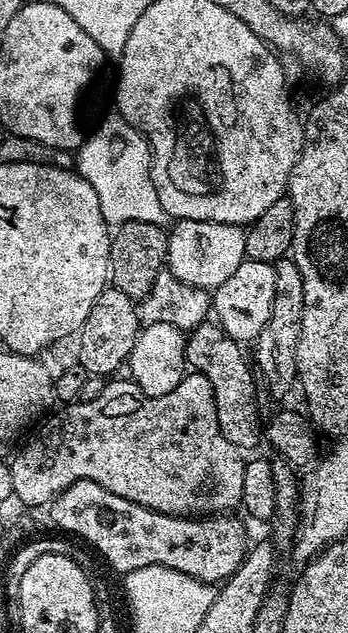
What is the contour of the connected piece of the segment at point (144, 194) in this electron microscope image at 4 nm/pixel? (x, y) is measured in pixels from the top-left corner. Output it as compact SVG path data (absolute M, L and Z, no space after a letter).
M112 114L97 129L90 131L84 144L75 152L75 168L91 186L95 186L95 194L99 194L99 206L103 210L103 218L110 226L120 226L127 222L151 222L162 226L170 223L171 217L159 203L159 194L155 194L153 185L153 156L149 152L149 141L135 126L131 126L119 114Z

